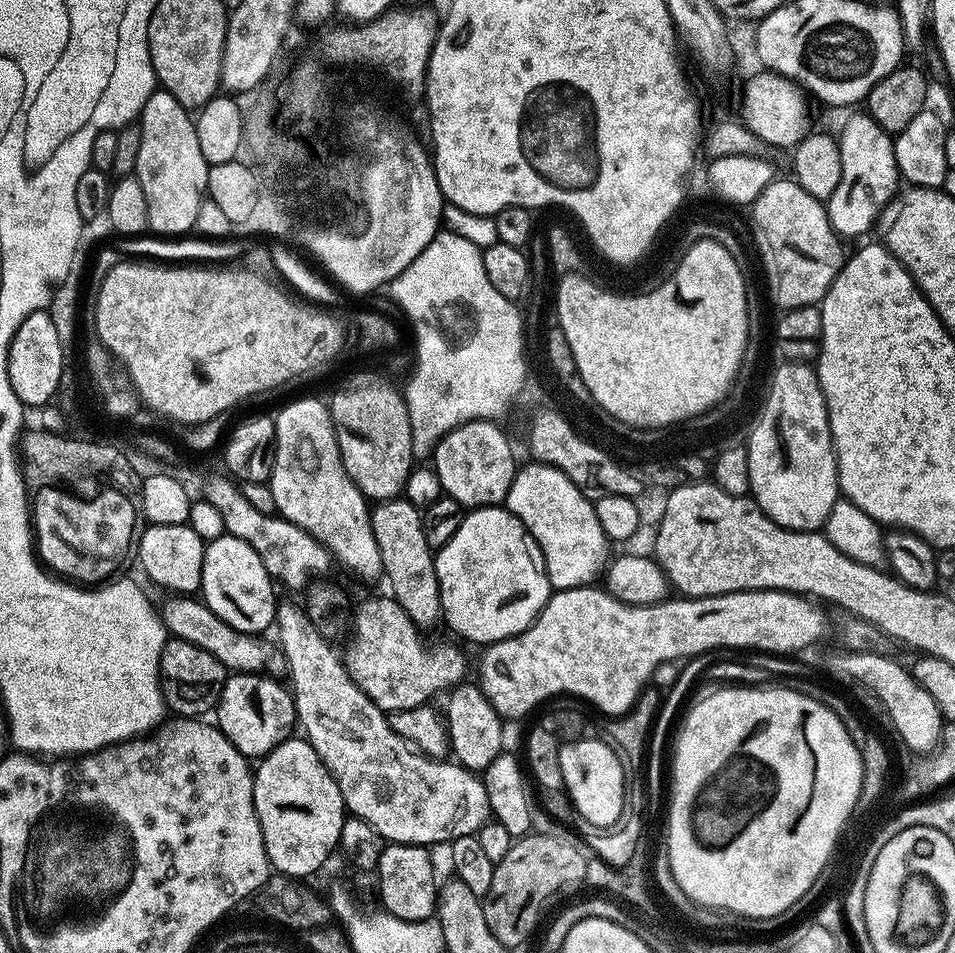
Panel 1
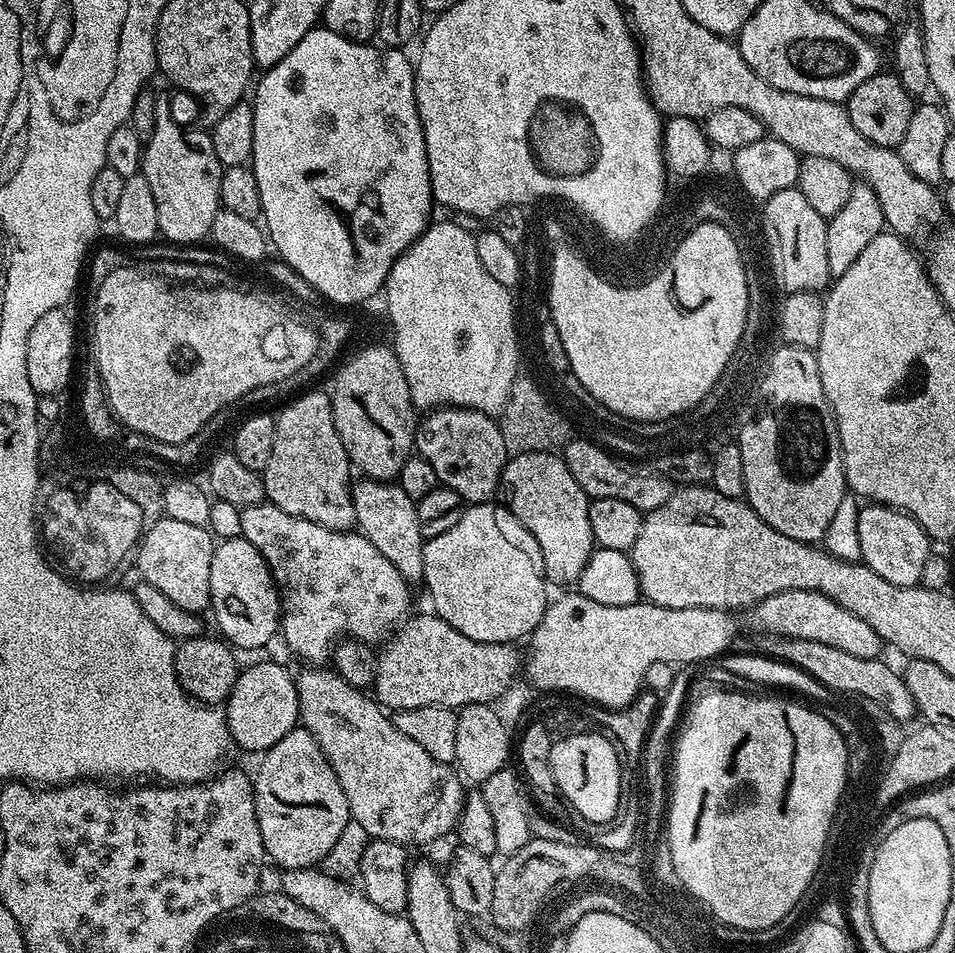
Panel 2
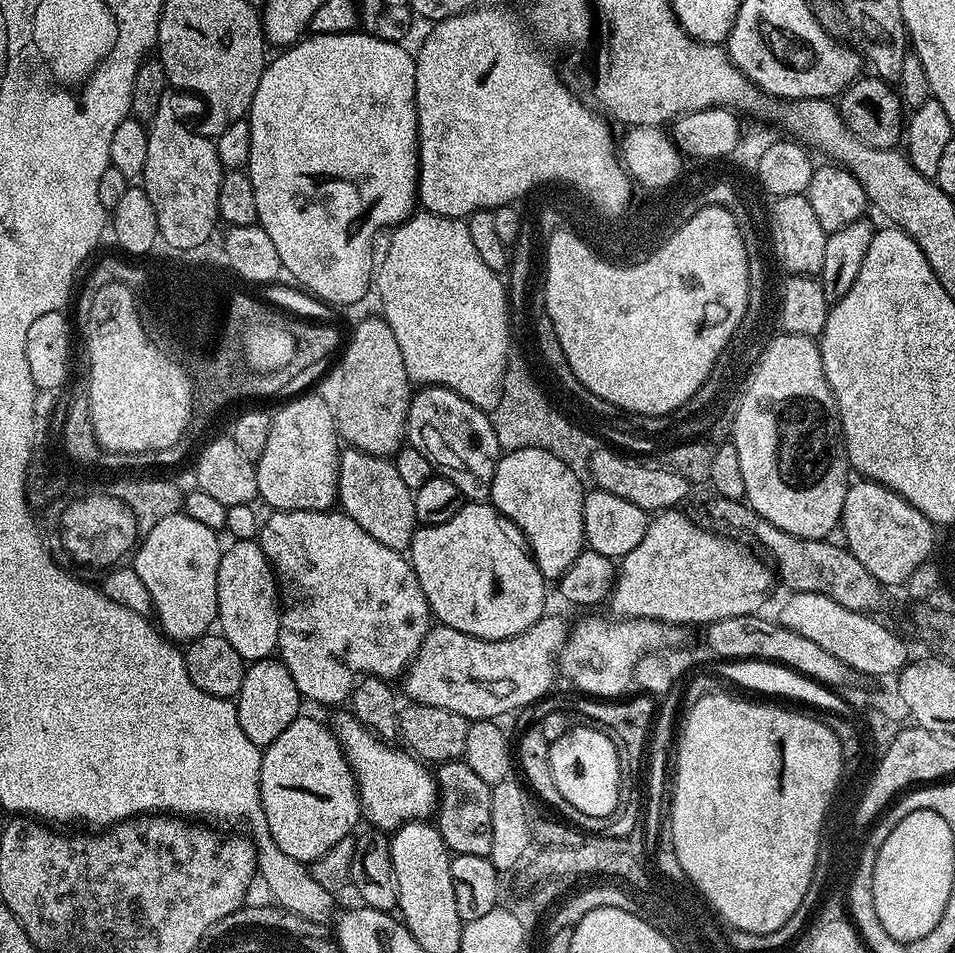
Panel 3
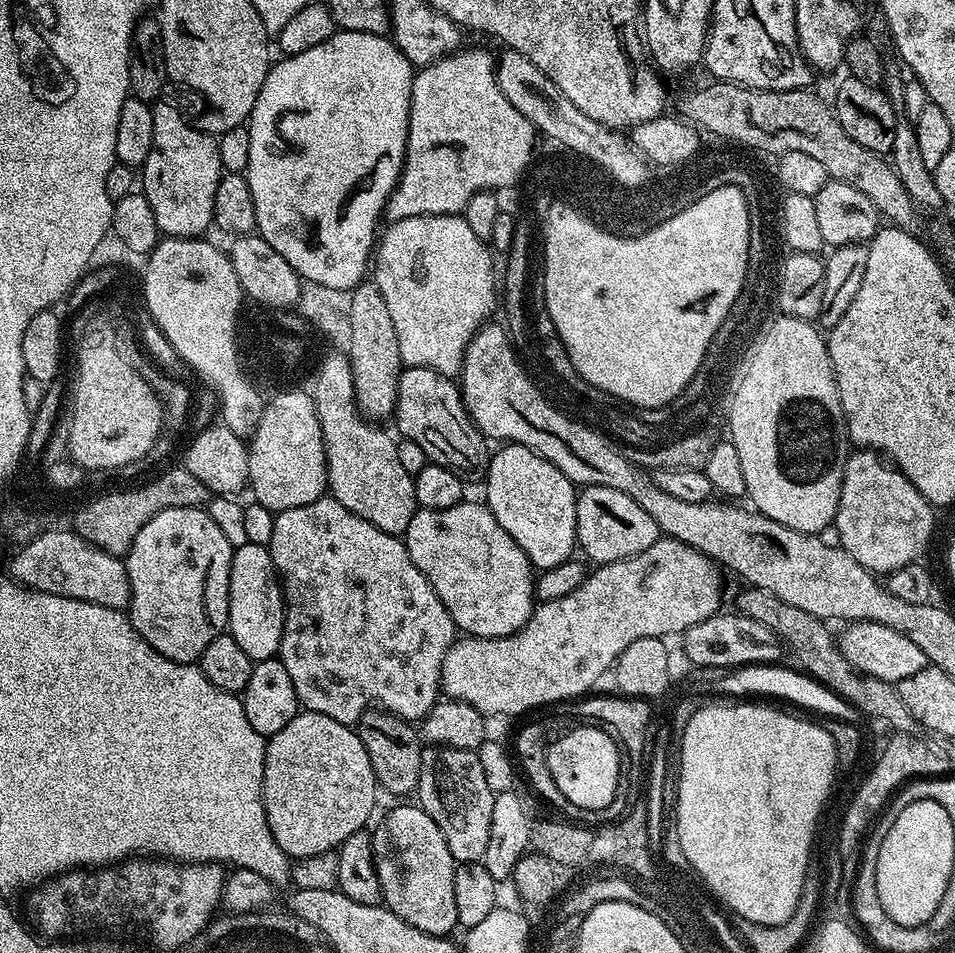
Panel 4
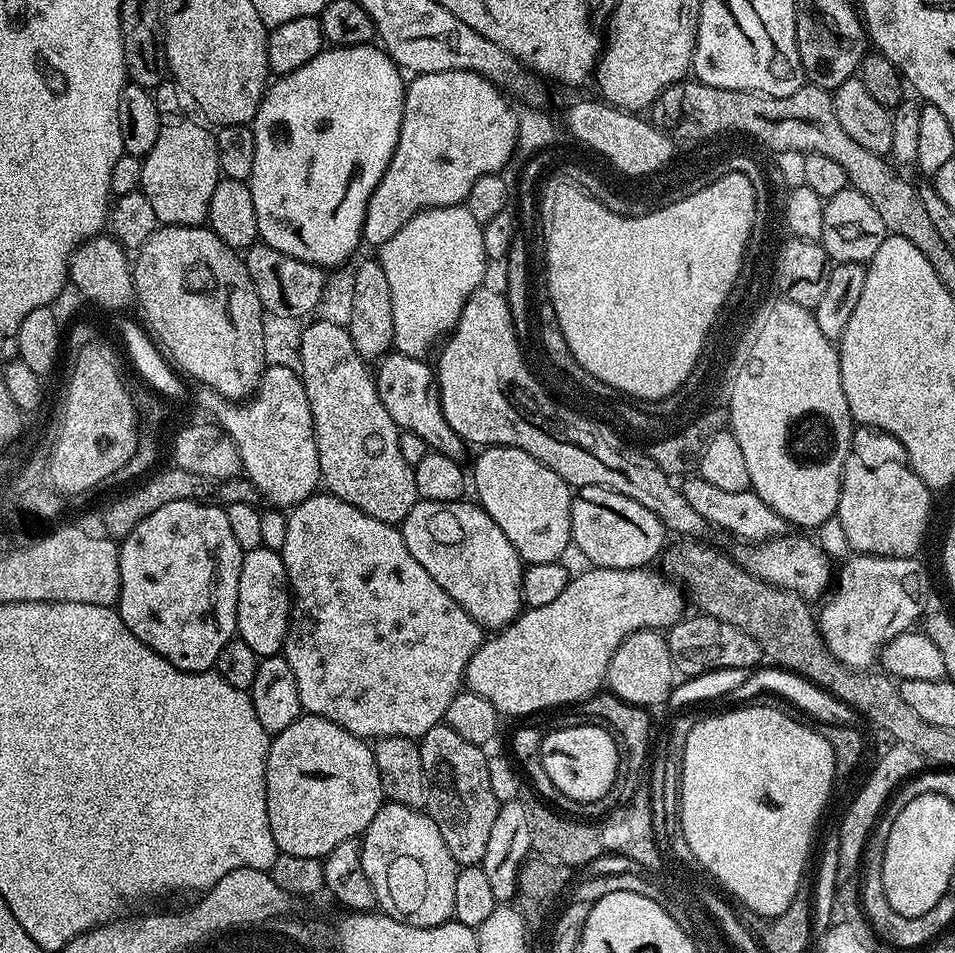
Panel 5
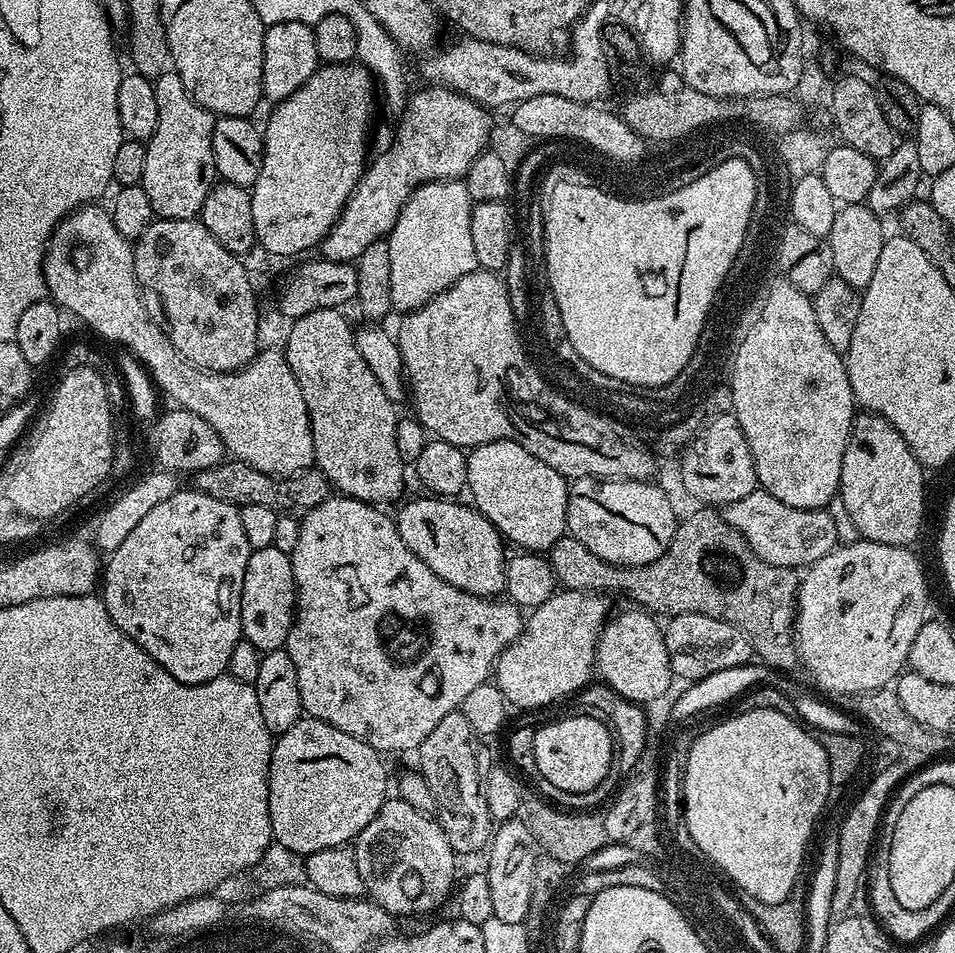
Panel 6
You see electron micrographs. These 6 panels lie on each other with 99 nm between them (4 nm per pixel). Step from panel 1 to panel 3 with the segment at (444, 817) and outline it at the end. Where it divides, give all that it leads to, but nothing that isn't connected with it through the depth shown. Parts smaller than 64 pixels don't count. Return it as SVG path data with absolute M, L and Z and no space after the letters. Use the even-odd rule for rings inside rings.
M345 710L340 718L332 724L336 738L342 746L356 779L356 789L360 795L360 807L366 820L376 830L395 830L403 824L411 824L413 820L424 820L435 813L438 803L436 777L427 763L421 762L411 751L403 747L391 748L387 739L381 739L375 732L369 731L357 720L351 711Z

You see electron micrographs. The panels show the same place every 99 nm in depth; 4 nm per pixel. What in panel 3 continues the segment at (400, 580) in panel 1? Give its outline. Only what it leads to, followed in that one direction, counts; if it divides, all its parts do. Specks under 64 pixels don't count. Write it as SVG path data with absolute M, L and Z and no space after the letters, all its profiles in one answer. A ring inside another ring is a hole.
M348 446L340 453L338 466L338 504L347 516L354 518L370 538L378 538L382 546L397 550L412 547L412 536L418 527L414 514L413 489L402 482L391 459Z

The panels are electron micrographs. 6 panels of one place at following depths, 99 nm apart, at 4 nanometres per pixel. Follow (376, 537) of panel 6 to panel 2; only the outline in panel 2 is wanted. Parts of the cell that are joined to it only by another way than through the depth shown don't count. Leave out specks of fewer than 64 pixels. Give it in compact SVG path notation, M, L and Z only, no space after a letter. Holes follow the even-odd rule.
M271 502L241 508L240 517L240 535L260 551L279 591L284 644L298 659L305 660L305 665L327 665L334 645L341 638L359 640L369 646L379 645L409 615L408 607L412 604L409 581L404 580L402 574L398 574L398 570L394 570L394 566L390 566L387 558L379 552L378 546L360 535L359 531L330 530L326 526L318 526L318 522L286 514L286 510Z

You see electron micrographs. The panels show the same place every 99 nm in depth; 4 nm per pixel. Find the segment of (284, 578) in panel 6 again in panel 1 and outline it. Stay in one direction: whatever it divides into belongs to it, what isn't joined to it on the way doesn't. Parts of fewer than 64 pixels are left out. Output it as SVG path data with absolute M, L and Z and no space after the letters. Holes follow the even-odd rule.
M225 534L222 538L207 541L202 558L202 582L200 592L206 607L226 626L234 626L239 632L264 634L276 623L277 585L271 574L262 566L262 558L254 550L254 546L246 546L242 538L234 538Z

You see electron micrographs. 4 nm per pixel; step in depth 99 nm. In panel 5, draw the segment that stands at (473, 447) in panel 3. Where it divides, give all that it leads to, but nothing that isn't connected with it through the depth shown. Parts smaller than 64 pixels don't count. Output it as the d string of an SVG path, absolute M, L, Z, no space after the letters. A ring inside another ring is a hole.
M395 350L387 356L381 356L374 368L378 398L382 398L382 406L390 413L396 427L418 434L427 442L433 452L446 454L446 458L463 461L466 445L464 439L450 428L450 422L442 414L440 387L436 384L436 373L427 359L419 356L407 356Z

